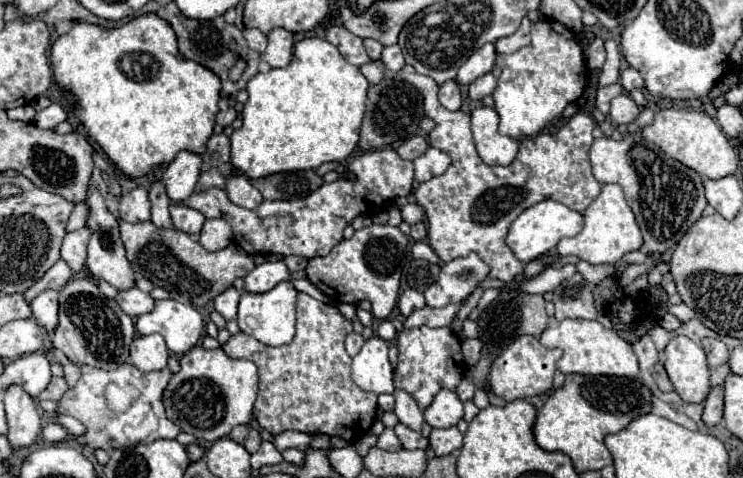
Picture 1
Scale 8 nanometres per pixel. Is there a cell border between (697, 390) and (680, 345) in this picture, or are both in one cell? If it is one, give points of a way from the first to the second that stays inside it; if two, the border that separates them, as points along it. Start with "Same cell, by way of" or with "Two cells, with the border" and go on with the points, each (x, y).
Same cell, by way of (690, 359)

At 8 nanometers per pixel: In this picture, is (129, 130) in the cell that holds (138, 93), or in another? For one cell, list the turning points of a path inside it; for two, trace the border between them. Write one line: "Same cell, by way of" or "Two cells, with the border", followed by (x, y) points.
Same cell, by way of (144, 105)

